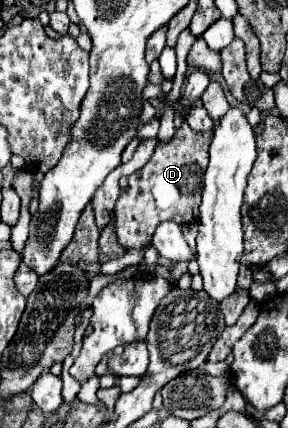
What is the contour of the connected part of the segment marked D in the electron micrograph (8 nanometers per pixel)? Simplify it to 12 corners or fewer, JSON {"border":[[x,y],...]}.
{"border":[[184,122],[128,176],[114,210],[126,250],[162,220],[198,222],[212,130]]}

